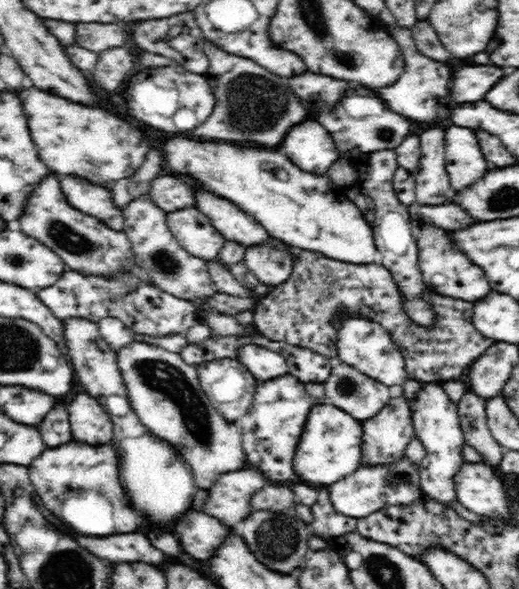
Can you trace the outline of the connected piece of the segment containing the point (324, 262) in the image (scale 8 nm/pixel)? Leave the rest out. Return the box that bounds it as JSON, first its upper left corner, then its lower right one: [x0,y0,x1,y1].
[253,250,496,383]

